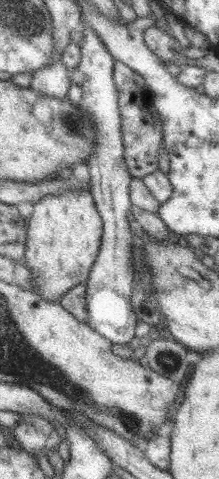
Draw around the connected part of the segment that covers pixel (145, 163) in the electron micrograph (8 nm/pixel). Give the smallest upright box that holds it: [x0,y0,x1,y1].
[114,61,164,178]

